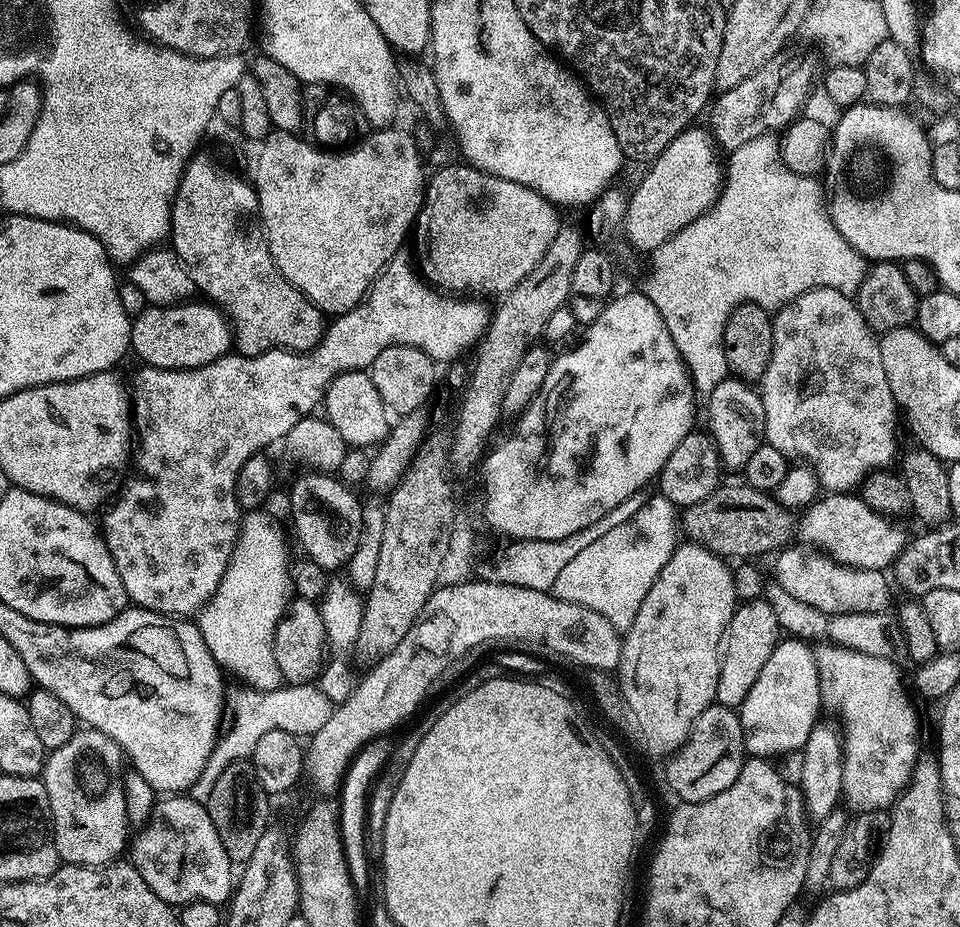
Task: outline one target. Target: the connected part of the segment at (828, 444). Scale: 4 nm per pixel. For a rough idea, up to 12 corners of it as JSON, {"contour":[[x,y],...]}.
{"contour":[[847,292],[775,313],[764,440],[825,491],[891,465],[898,407]]}

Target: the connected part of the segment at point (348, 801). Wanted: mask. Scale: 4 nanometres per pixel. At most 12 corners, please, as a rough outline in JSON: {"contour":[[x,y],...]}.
{"contour":[[372,740],[352,760],[338,794],[340,837],[352,885],[362,892],[367,799],[395,752]]}

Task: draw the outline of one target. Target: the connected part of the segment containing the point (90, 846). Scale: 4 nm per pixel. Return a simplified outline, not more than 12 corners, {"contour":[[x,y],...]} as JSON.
{"contour":[[81,727],[42,779],[64,864],[113,863],[126,755]]}

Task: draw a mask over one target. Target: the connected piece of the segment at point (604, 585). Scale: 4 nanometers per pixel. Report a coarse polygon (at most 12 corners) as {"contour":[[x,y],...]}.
{"contour":[[665,496],[570,561],[551,593],[627,630],[678,543]]}

